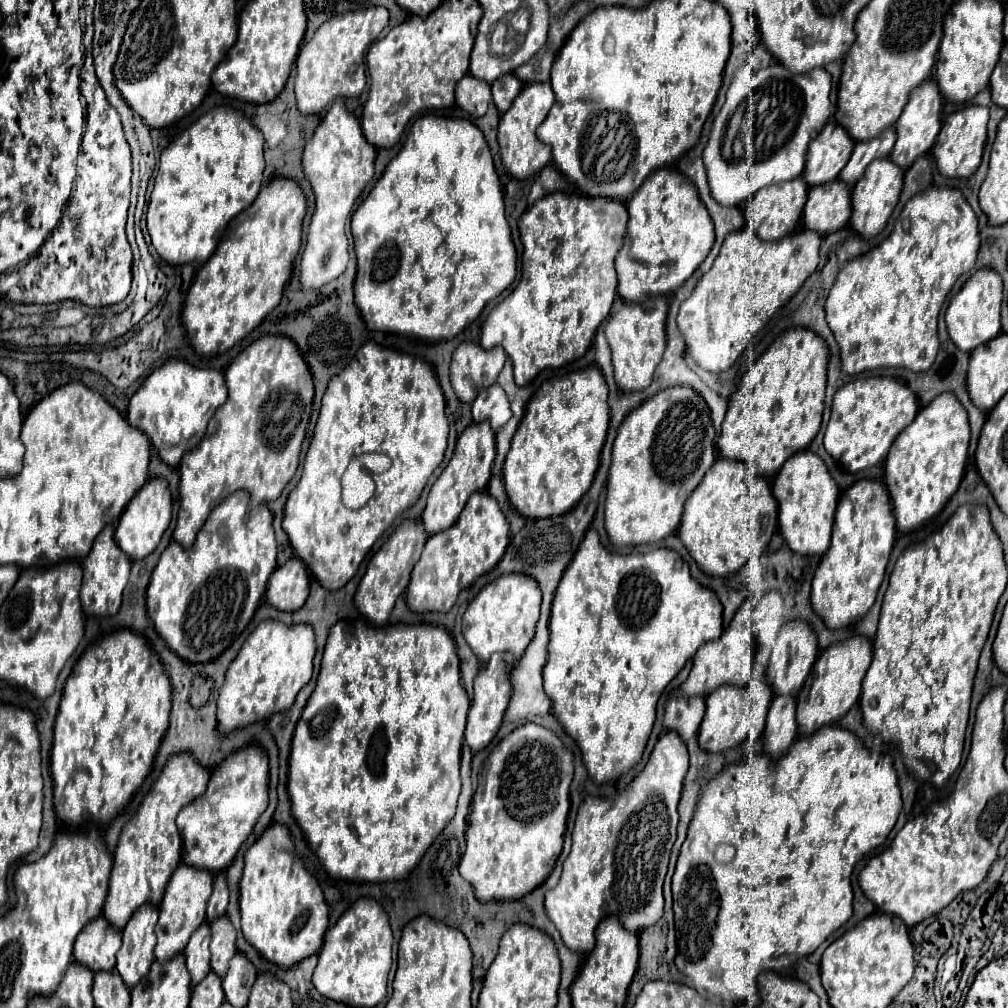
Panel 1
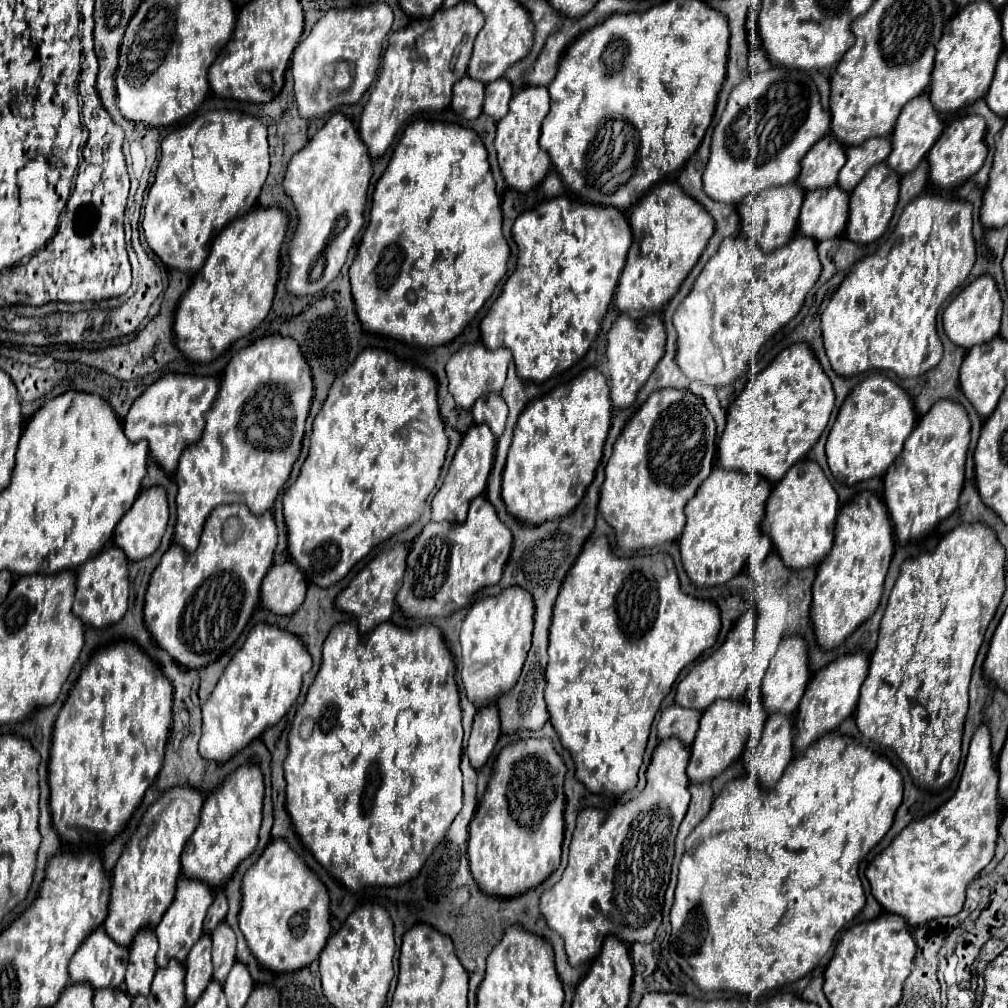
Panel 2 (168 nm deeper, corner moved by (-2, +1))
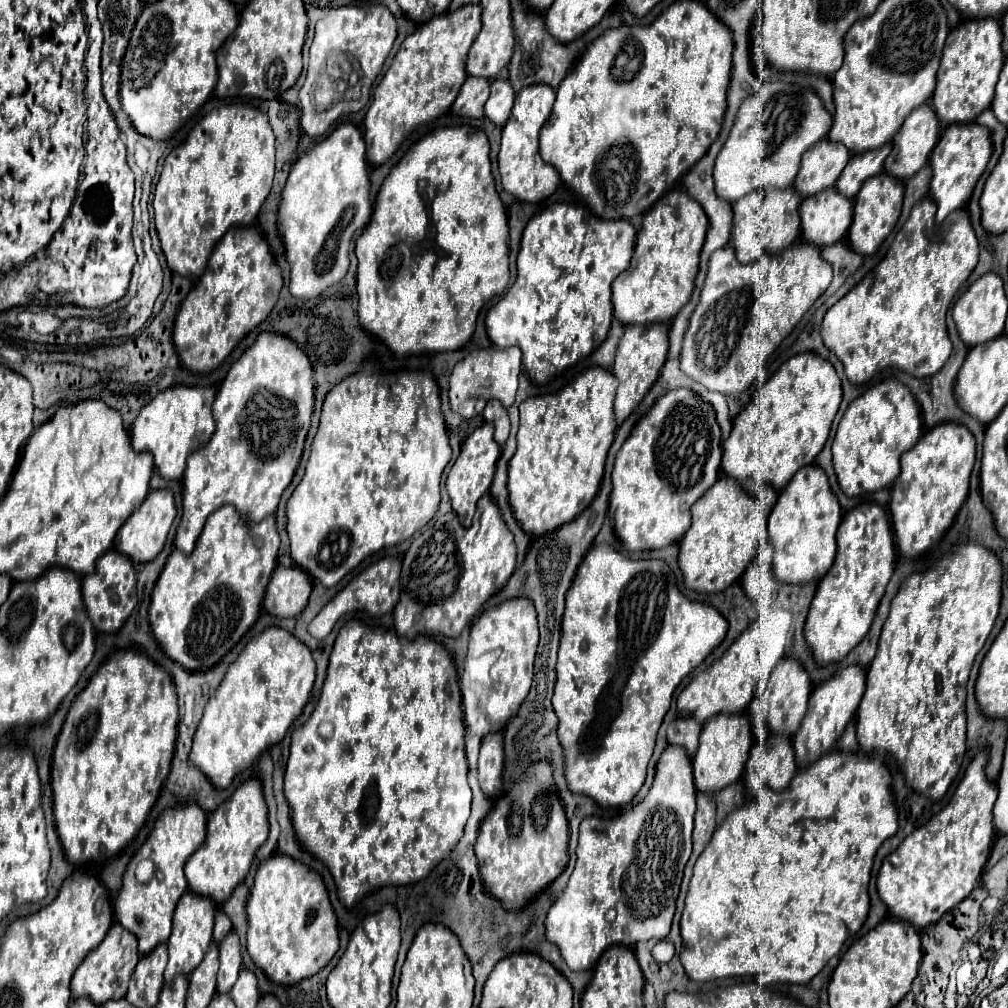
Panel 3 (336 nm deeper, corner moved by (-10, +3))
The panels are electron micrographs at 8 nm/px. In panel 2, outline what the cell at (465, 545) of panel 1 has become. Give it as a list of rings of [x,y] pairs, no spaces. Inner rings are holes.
[[[483,495],[471,501],[463,525],[447,521],[427,523],[407,555],[403,585],[395,597],[401,613],[409,619],[449,617],[465,607],[479,589],[499,583],[511,553],[511,541],[513,537],[509,529]]]

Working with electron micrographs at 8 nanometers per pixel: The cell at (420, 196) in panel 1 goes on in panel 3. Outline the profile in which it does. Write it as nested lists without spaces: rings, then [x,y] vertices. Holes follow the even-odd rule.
[[[457,125],[457,127],[444,127],[432,131],[426,136],[415,141],[411,148],[399,163],[391,169],[387,179],[383,181],[379,193],[377,193],[377,205],[371,217],[371,223],[363,231],[363,235],[357,239],[355,255],[359,259],[359,271],[357,271],[357,295],[359,295],[359,323],[369,333],[383,339],[385,345],[391,347],[391,351],[401,355],[413,355],[419,351],[455,351],[461,345],[465,345],[473,331],[475,321],[481,311],[481,307],[497,293],[501,293],[509,283],[509,227],[507,227],[507,215],[503,201],[495,189],[495,181],[491,175],[491,161],[489,161],[489,139],[481,129],[469,127],[469,125]],[[419,181],[427,181],[427,187],[419,191]]]

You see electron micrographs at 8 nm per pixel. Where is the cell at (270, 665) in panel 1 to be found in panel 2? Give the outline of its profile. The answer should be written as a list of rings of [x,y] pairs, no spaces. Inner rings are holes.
[[[255,625],[203,705],[203,735],[199,741],[201,757],[215,763],[229,761],[253,739],[261,737],[267,727],[277,725],[297,701],[303,675],[311,665],[311,655],[299,637],[277,625]]]

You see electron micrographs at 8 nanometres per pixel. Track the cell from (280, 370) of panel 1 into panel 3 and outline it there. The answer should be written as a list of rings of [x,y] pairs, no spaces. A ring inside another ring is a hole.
[[[261,333],[255,343],[231,365],[217,399],[213,403],[215,433],[205,447],[199,447],[189,455],[183,475],[183,517],[177,527],[175,547],[183,553],[191,553],[207,517],[223,505],[233,505],[237,511],[247,513],[251,523],[263,521],[275,513],[281,493],[293,479],[299,465],[303,443],[309,431],[313,413],[313,367],[307,355],[293,343],[293,339],[279,333]]]

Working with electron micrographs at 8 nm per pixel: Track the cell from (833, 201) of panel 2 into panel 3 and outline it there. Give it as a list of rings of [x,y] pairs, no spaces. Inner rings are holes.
[[[835,187],[821,191],[801,203],[801,233],[817,247],[837,243],[847,235],[853,215],[853,201]]]

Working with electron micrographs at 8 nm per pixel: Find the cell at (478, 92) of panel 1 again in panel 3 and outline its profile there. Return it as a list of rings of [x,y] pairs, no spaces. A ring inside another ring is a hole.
[[[467,77],[463,83],[451,111],[461,117],[473,117],[481,119],[483,117],[483,107],[489,97],[489,79],[483,77]]]

